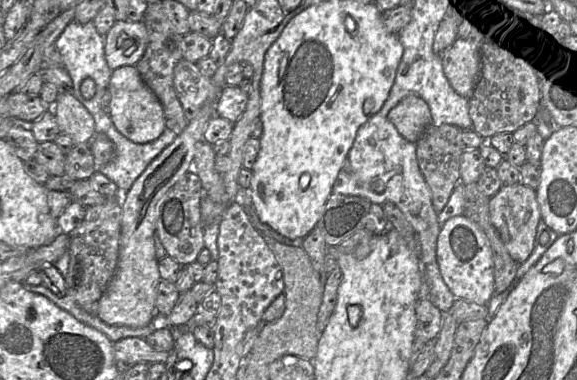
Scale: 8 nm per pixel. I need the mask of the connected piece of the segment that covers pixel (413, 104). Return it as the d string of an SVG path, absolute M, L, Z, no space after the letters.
M416 94L401 99L389 111L388 119L406 140L414 143L417 143L425 129L432 124L428 103Z

